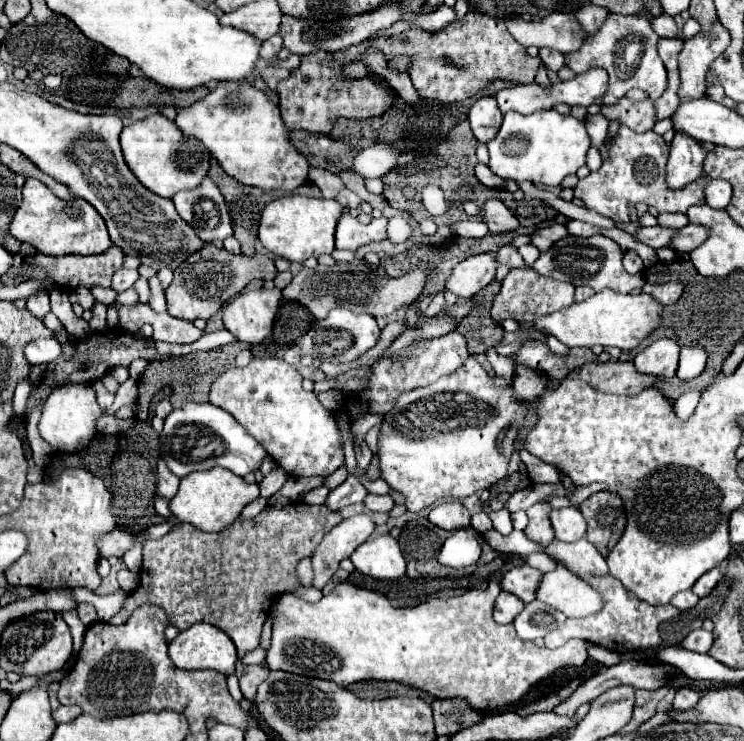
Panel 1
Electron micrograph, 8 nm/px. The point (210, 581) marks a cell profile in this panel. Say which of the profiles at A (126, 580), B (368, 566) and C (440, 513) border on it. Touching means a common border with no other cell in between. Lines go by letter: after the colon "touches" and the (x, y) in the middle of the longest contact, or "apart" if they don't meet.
A: touches (137, 583)
B: apart
C: apart

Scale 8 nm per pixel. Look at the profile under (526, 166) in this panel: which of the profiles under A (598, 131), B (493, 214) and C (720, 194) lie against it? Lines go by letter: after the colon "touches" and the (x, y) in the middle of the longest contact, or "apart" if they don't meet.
A: touches (587, 132)
B: apart
C: apart

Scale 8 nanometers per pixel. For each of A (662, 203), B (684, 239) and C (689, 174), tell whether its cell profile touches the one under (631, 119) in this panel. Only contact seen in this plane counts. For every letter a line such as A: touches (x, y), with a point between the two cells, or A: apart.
A: touches (634, 130)
B: apart
C: apart

